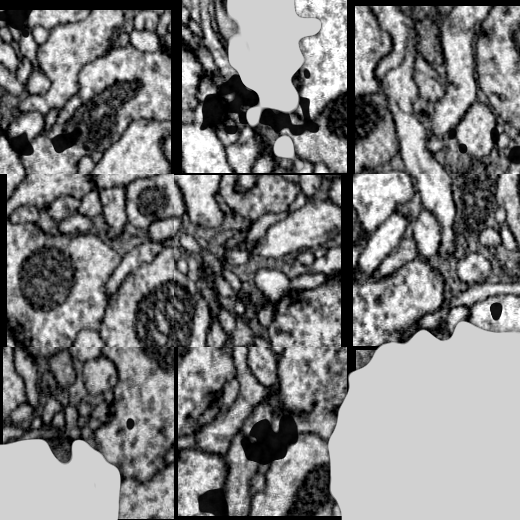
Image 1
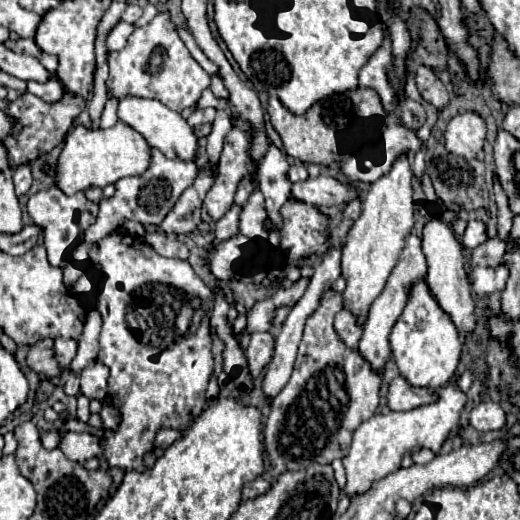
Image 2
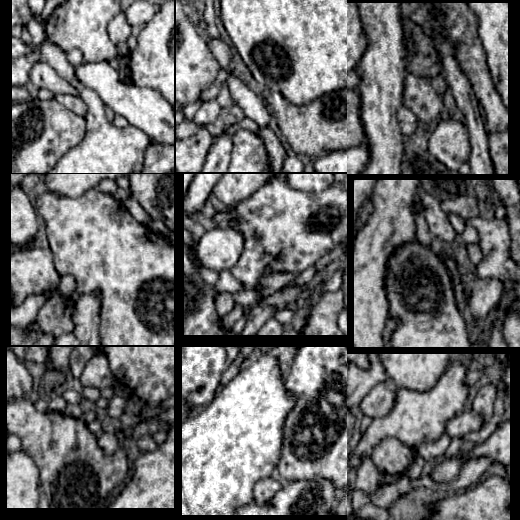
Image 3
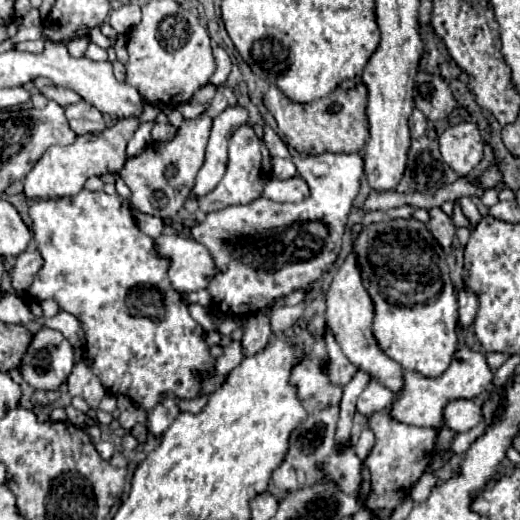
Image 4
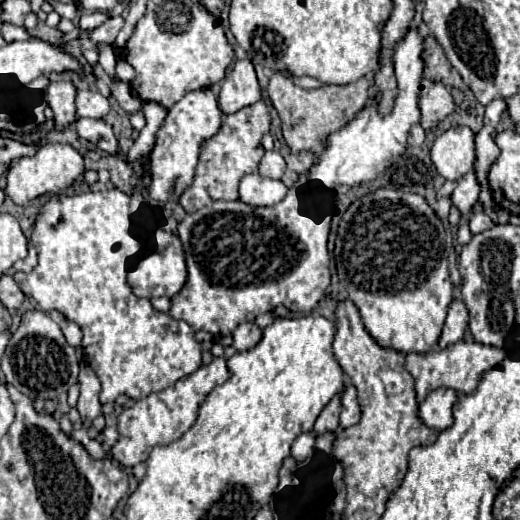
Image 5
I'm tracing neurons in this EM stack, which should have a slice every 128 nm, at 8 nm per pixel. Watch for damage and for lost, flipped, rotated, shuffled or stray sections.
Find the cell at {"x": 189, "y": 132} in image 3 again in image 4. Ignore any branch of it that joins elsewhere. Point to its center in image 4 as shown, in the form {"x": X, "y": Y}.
{"x": 161, "y": 133}

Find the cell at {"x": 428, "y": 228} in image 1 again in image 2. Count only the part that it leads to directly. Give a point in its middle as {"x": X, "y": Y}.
{"x": 412, "y": 265}

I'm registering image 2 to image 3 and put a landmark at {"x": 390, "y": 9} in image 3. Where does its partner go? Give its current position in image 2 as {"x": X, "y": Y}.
{"x": 403, "y": 6}

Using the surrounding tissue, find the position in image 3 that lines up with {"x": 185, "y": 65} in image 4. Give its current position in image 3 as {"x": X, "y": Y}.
{"x": 187, "y": 63}

